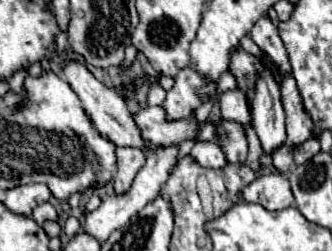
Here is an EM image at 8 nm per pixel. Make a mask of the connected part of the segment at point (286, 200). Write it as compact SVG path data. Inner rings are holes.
M262 174L246 190L242 190L246 202L256 202L266 210L284 210L294 206L294 194L284 174Z

